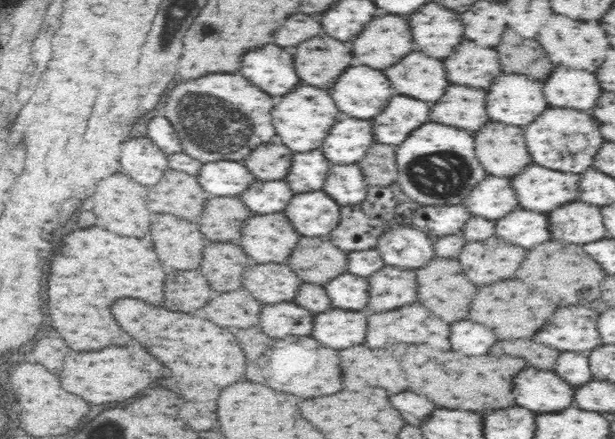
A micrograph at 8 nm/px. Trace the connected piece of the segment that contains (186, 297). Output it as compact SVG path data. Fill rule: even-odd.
M200 270L194 272L172 272L166 280L164 302L166 308L178 312L194 312L202 308L214 290L210 288L208 280L202 276Z

